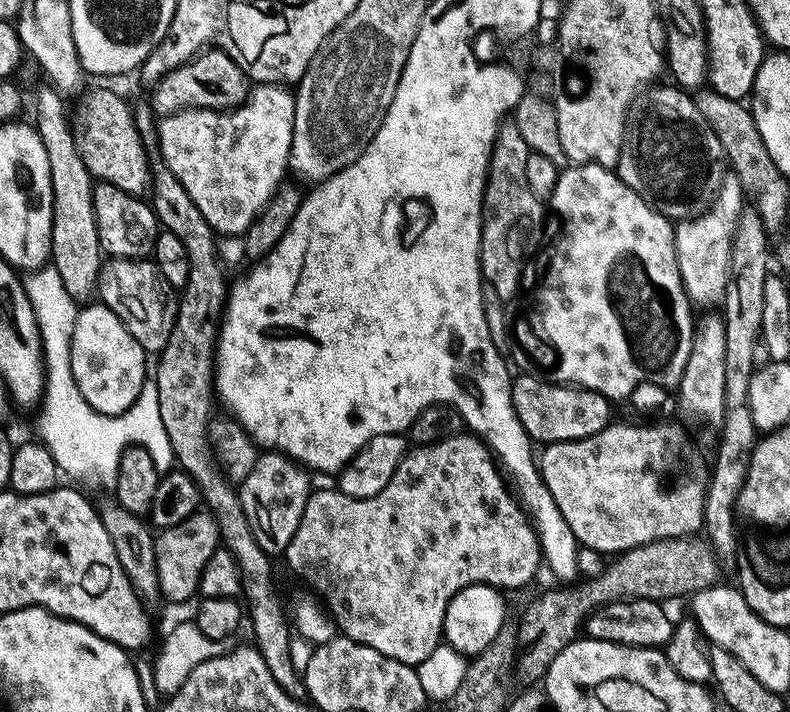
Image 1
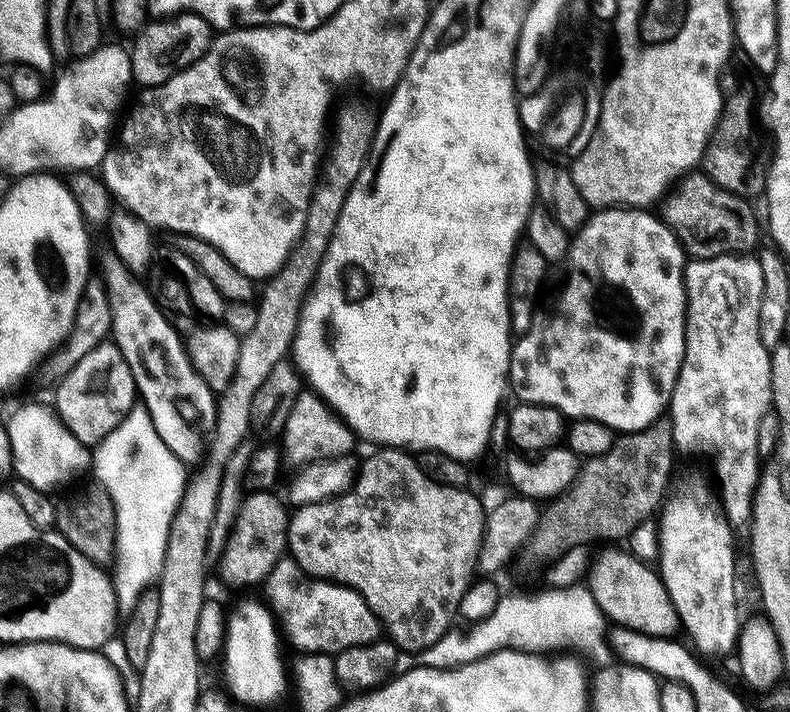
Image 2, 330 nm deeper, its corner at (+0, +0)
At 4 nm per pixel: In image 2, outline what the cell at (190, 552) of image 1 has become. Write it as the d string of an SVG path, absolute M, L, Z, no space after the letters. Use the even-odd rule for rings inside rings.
M252 490L240 502L224 550L218 557L220 576L232 588L259 585L285 555L288 546L290 512L285 501L281 497L280 501L276 494L272 490Z

